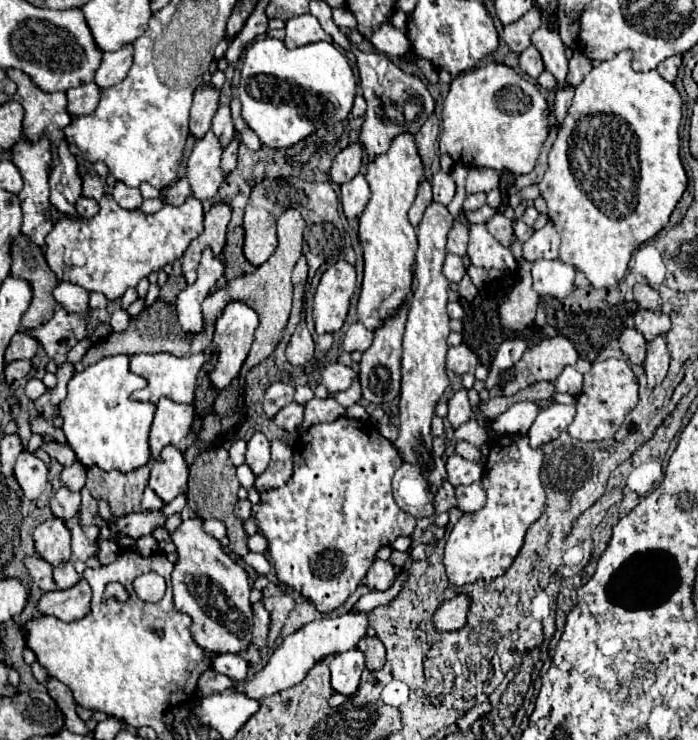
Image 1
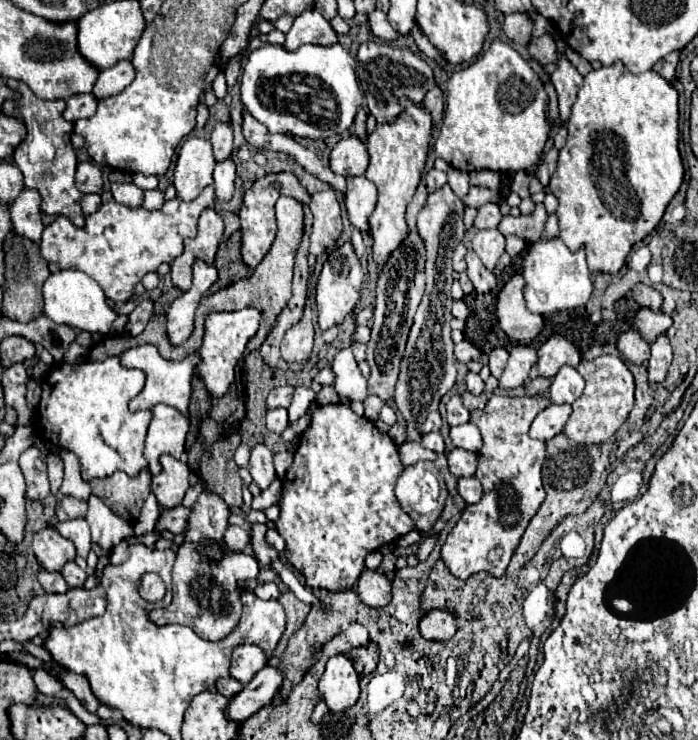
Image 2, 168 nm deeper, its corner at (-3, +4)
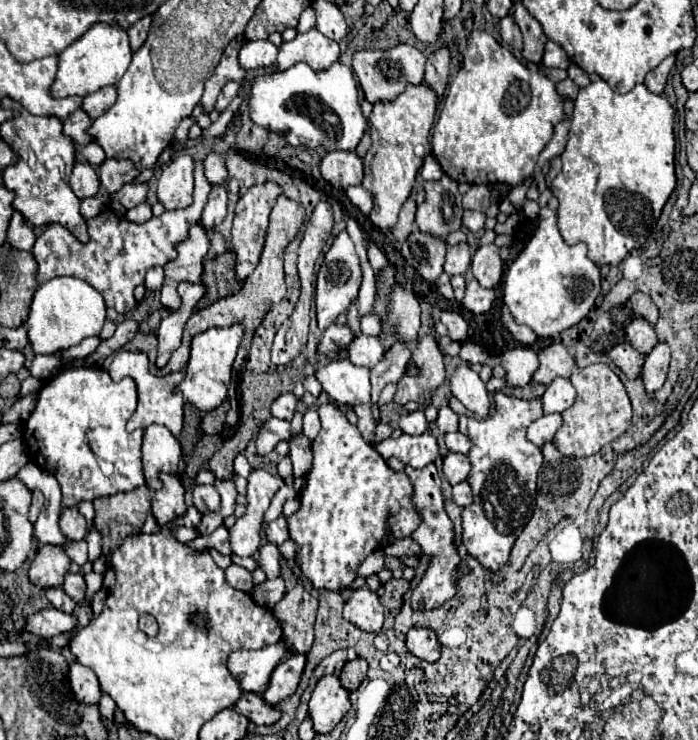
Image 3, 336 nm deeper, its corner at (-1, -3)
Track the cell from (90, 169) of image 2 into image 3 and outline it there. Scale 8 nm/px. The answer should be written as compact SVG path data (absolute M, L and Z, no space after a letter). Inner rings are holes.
M75 163L73 173L71 173L71 189L79 199L87 199L87 197L95 197L99 191L99 175L95 173L95 169L89 163Z

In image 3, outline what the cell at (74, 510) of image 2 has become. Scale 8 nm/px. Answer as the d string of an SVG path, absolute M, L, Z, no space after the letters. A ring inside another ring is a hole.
M69 507L61 513L61 519L59 519L59 525L61 525L61 531L73 539L73 541L81 541L85 535L87 535L87 525L85 525L85 517L77 511L77 507Z

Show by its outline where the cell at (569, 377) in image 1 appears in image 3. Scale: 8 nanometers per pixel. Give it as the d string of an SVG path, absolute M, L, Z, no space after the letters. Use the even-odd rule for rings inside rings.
M557 377L541 397L543 413L563 413L575 401L575 389L569 379Z

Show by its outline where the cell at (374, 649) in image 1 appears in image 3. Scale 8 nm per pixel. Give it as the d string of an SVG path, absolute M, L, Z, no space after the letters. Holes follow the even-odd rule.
M357 657L357 659L345 663L345 667L339 675L339 681L347 691L355 691L365 677L367 677L367 663L365 663L365 659Z

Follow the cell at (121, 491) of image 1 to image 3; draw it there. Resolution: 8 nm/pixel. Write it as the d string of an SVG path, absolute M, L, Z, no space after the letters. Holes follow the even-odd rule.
M139 487L129 493L119 493L93 501L95 515L99 509L99 513L103 513L107 519L113 545L123 543L127 535L141 531L145 517L151 513L151 497L153 493L147 487Z

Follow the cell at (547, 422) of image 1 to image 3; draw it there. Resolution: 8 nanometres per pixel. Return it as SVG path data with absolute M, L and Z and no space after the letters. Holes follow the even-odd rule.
M559 413L543 415L541 419L537 419L537 421L533 421L533 423L529 425L527 437L529 437L531 443L535 443L537 447L541 447L543 443L553 441L553 437L555 437L557 429L561 427L561 423L563 423L563 419L561 419Z

